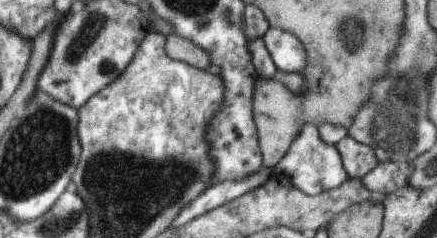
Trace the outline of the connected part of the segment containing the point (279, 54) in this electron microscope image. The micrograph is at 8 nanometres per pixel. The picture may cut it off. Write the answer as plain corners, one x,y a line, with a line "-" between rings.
270,27
263,40
276,69
294,73
305,70
306,49
298,37
284,29

